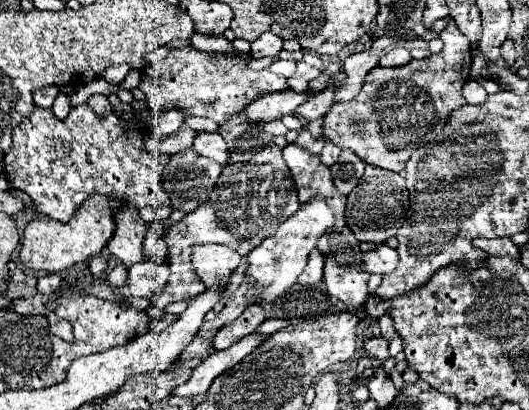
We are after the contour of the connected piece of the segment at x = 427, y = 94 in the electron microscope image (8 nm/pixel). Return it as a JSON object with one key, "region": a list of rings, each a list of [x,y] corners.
{"region":[[[450,19],[448,27],[440,33],[444,43],[440,53],[428,59],[412,59],[402,67],[374,67],[362,85],[356,99],[348,103],[336,103],[324,117],[324,135],[342,149],[352,149],[364,163],[402,171],[414,149],[432,143],[442,133],[452,111],[466,105],[462,85],[470,77],[472,49],[466,35],[460,33]]]}

